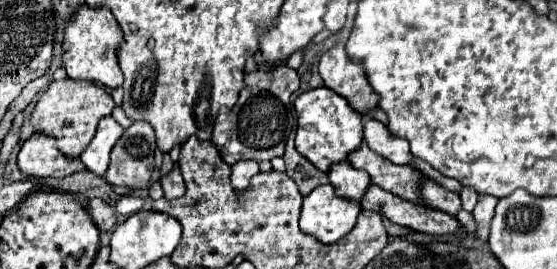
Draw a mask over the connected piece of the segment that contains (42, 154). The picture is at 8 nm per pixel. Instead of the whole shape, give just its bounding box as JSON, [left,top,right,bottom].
[17,133,85,179]

